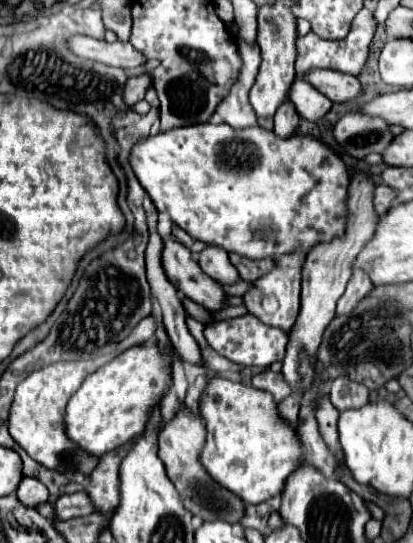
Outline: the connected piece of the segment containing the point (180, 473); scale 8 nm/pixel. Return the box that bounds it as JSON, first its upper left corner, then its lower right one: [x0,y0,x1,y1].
[158,411,246,525]

